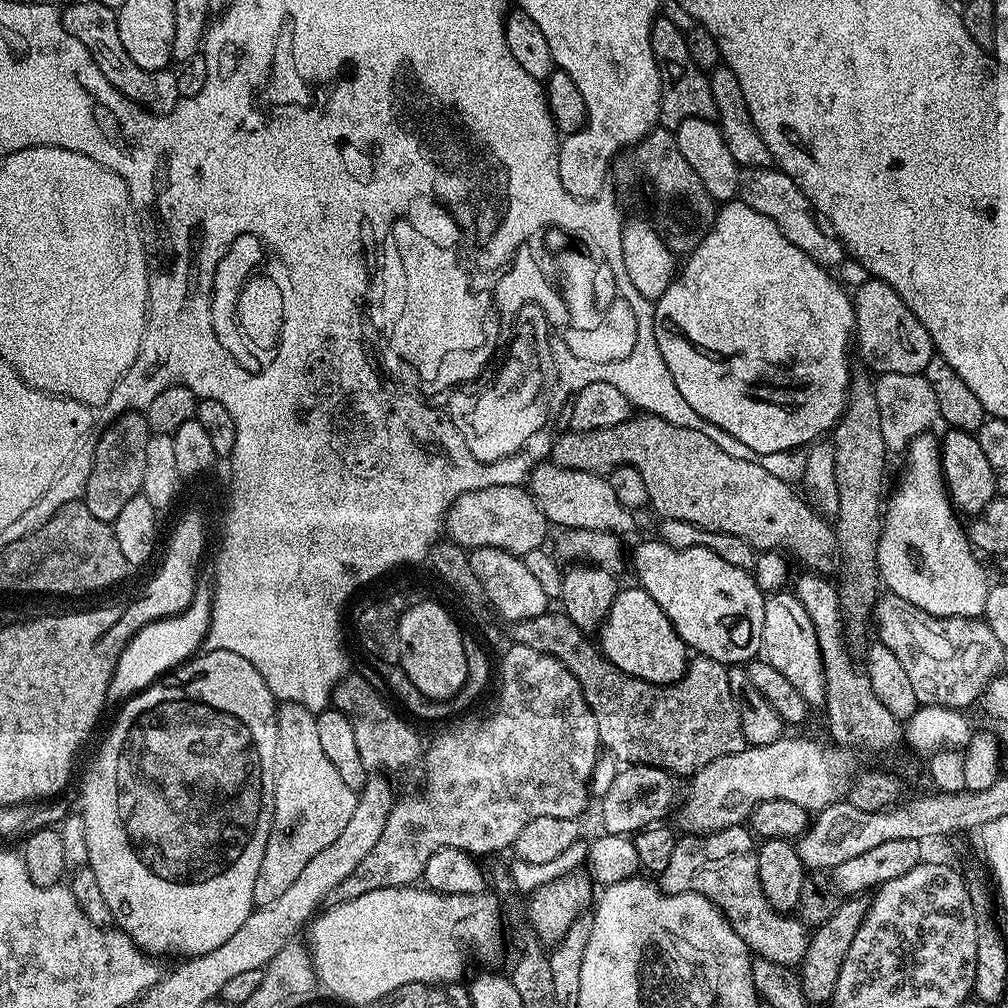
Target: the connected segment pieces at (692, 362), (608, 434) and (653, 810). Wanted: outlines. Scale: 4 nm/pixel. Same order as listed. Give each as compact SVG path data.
M739 198L727 200L717 207L716 220L711 230L703 233L698 243L700 245L693 250L692 257L685 264L683 261L666 294L662 294L654 304L654 338L682 398L686 398L690 408L708 423L716 425L720 432L738 438L738 442L742 442L744 446L750 446L750 450L757 457L800 450L823 437L823 432L831 433L837 420L843 416L848 399L848 340L850 344L850 337L856 326L852 296L844 293L843 286L832 277L835 275L829 269L814 262L814 258L802 254L802 250L798 250L794 242L787 240L782 230L778 230L778 226L774 226L774 222L766 218L766 214L758 214L758 210L754 210Z
M636 414L627 420L623 420L618 426L610 426L602 430L590 430L589 432L577 432L568 430L565 436L557 435L552 441L551 463L569 468L570 470L582 470L583 472L599 472L607 474L613 472L616 468L622 466L634 466L634 470L638 470L638 474L642 474L642 479L646 481L646 490L648 491L648 502L651 511L657 512L657 517L666 520L681 520L682 522L690 522L694 526L704 528L707 532L721 532L722 534L734 534L738 538L742 538L751 544L756 550L783 550L785 553L793 552L808 570L824 570L820 568L833 567L834 557L837 555L836 534L833 525L827 519L821 517L818 513L813 512L811 506L793 485L788 484L782 478L774 478L774 474L770 474L770 470L766 470L755 459L747 460L746 458L734 458L734 454L726 454L726 450L722 450L719 439L707 436L702 430L694 430L693 428L683 428L682 426L674 426L670 422L666 422L662 418L651 414Z
M634 764L624 766L617 771L610 790L602 793L604 800L600 804L600 820L604 823L603 831L618 836L626 836L651 828L668 812L672 804L673 777L654 766Z

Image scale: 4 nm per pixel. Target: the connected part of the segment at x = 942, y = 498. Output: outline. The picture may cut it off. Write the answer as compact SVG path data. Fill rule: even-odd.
M932 434L915 436L906 449L908 461L904 464L904 473L900 476L900 485L896 493L886 504L882 516L880 530L880 545L878 546L877 568L880 569L880 579L883 587L891 595L906 598L918 610L926 610L935 616L967 616L969 618L983 617L986 606L986 594L990 587L990 579L980 565L981 557L974 547L969 533L960 525L952 499L948 497L948 487L944 484L944 470L940 461L941 441Z

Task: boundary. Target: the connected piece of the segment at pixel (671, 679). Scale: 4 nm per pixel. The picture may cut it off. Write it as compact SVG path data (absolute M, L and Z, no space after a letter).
M621 587L617 591L599 636L599 647L610 663L618 666L618 670L651 684L675 684L688 670L688 645L676 633L662 606L658 606L658 602L654 602L654 598L650 598L648 591L642 587Z

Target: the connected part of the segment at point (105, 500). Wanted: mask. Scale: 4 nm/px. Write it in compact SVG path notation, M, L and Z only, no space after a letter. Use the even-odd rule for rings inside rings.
M140 410L117 415L104 431L98 442L82 497L82 503L88 507L90 514L94 514L94 518L102 518L102 522L112 524L126 507L126 502L141 495L142 478L146 474L146 442L149 435L147 415Z

